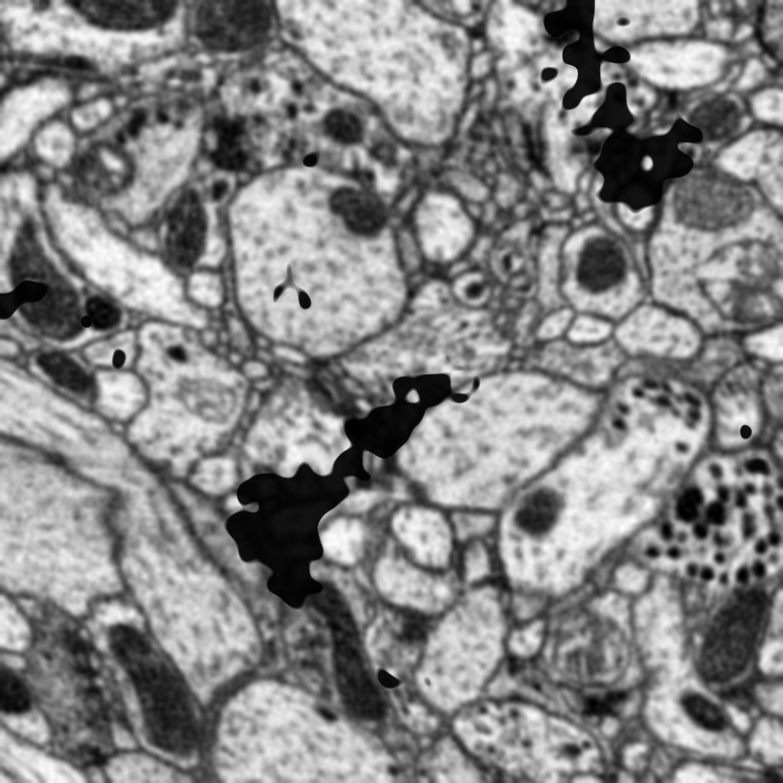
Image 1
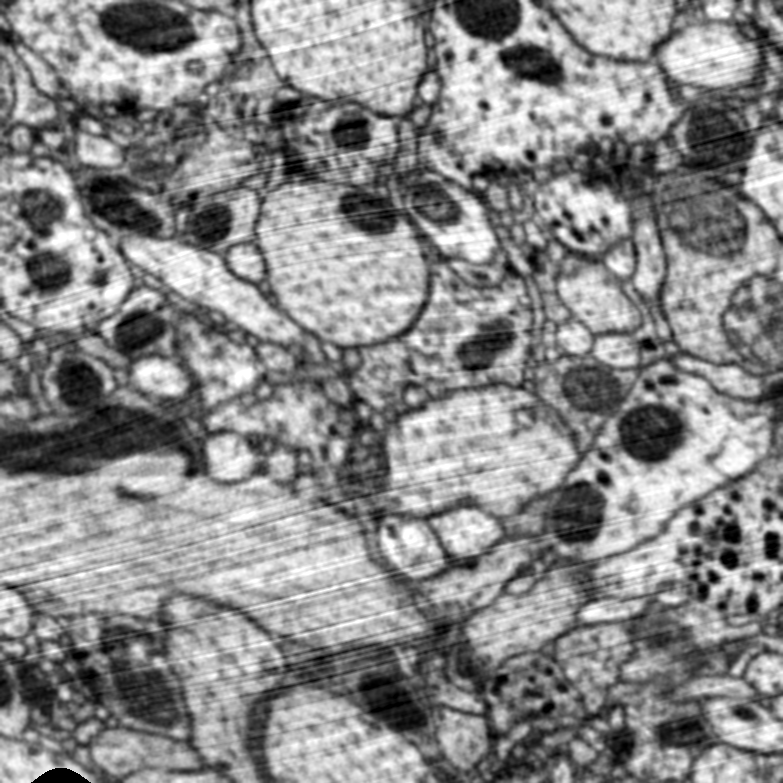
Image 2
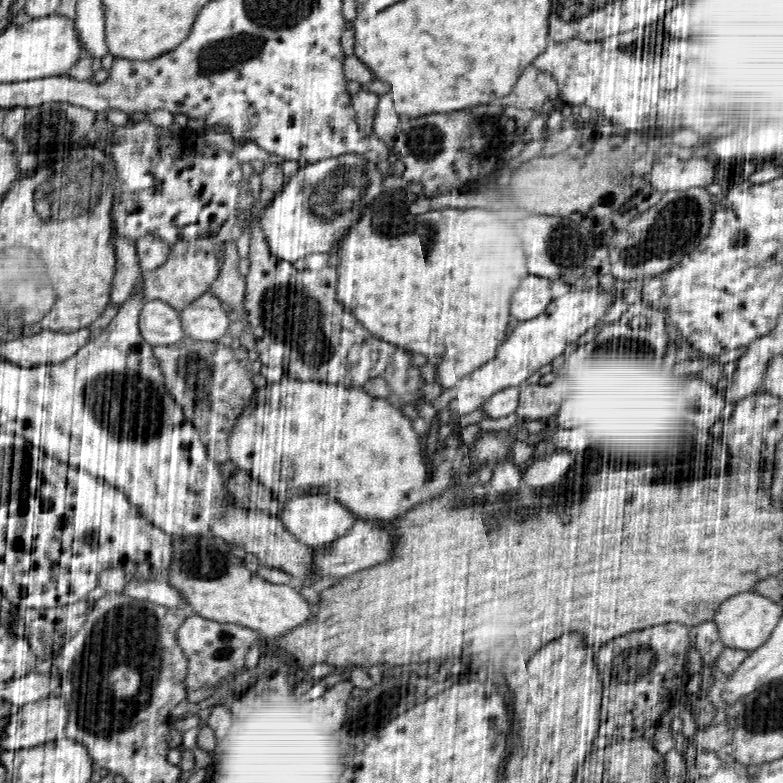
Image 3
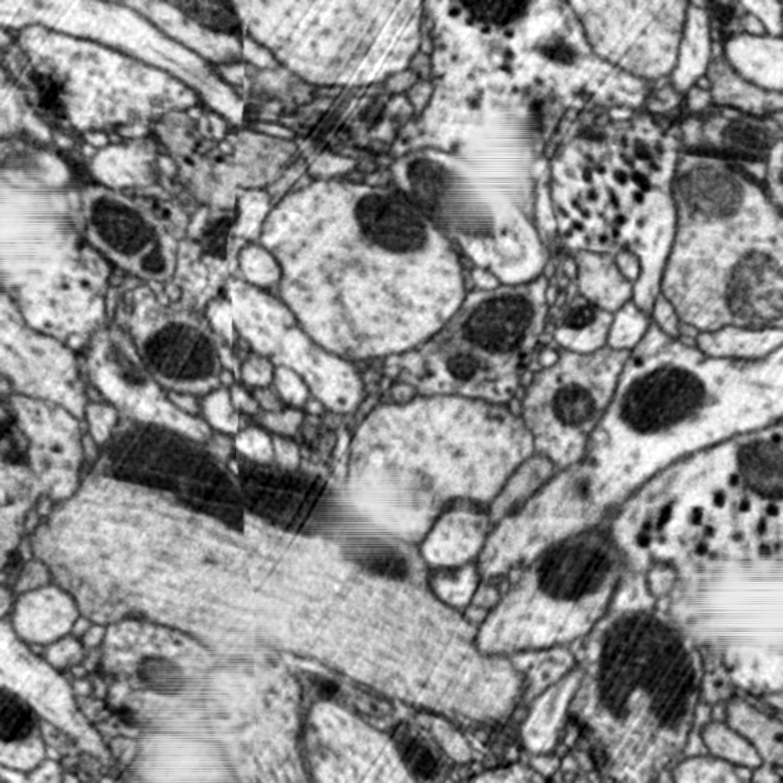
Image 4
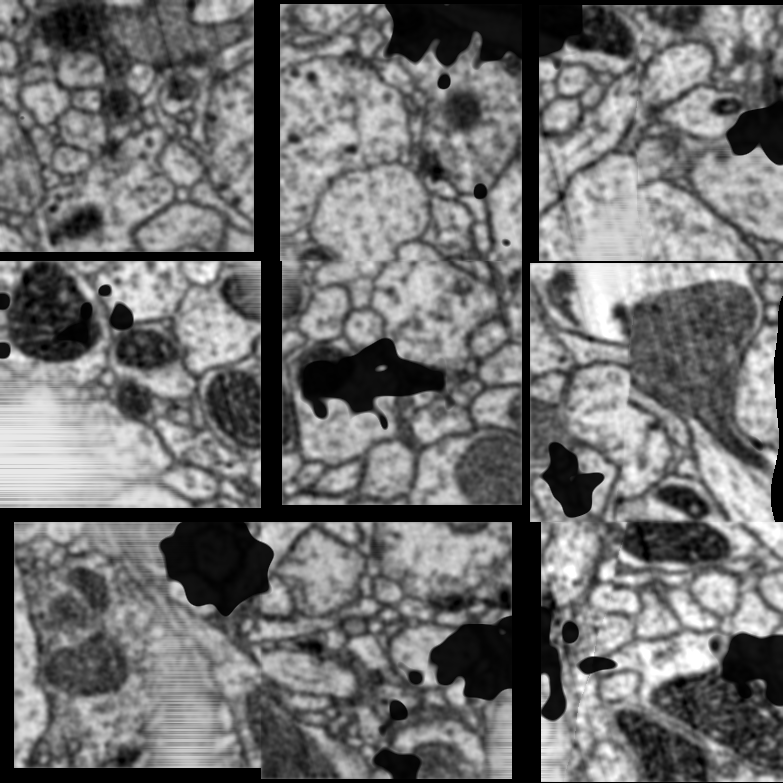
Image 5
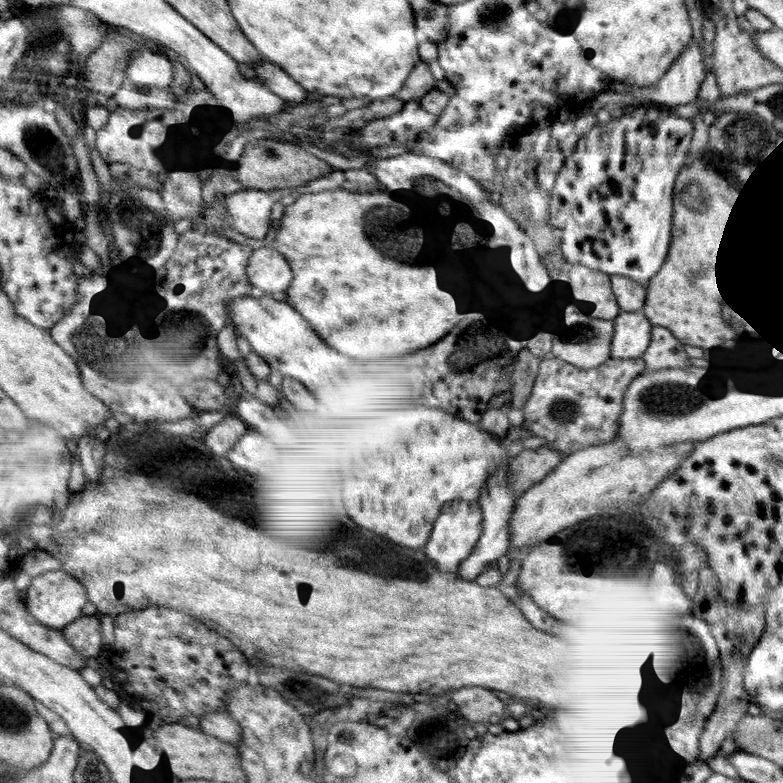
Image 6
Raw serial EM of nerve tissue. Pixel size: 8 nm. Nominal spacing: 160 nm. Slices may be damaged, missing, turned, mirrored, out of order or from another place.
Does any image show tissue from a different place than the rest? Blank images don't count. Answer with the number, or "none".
5

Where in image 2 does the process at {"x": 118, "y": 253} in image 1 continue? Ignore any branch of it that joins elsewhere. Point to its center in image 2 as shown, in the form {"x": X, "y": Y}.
{"x": 199, "y": 275}

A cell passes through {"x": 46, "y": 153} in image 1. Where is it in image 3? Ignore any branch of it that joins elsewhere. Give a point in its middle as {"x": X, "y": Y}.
{"x": 669, "y": 174}

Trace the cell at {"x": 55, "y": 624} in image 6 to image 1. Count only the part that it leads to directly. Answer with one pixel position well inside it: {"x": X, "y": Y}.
{"x": 3, "y": 623}

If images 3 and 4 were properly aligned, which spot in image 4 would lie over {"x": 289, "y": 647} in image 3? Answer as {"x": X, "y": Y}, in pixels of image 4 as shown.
{"x": 475, "y": 682}

